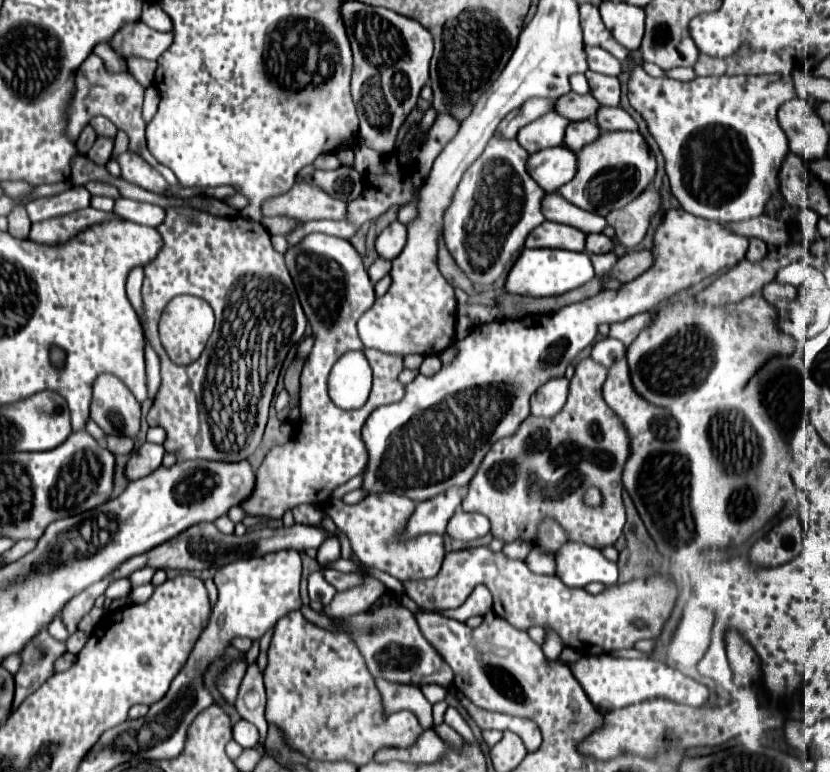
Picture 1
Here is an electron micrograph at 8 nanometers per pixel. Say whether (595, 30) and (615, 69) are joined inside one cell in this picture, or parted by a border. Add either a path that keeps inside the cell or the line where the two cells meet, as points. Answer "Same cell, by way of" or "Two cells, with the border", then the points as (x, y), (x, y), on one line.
Two cells, with the border (584, 43), (600, 46), (625, 64)

